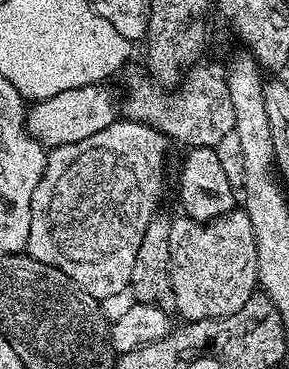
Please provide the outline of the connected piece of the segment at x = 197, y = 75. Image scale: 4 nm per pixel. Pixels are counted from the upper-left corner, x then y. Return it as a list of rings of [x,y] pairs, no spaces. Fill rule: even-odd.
[[[190,67],[181,83],[172,90],[166,90],[145,74],[131,77],[125,88],[124,119],[149,124],[170,141],[178,140],[189,148],[216,148],[223,138],[227,138],[227,134],[233,132],[235,109],[224,75],[217,73],[216,76],[211,69],[201,67]]]

